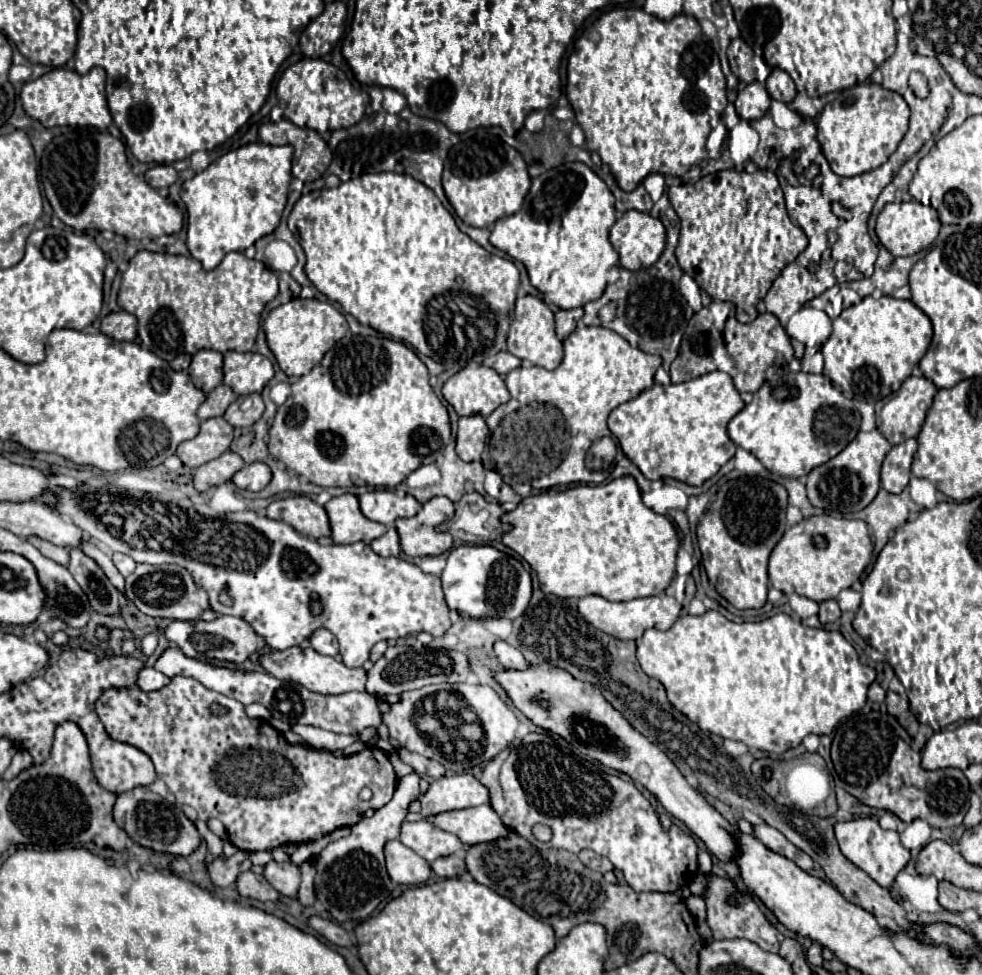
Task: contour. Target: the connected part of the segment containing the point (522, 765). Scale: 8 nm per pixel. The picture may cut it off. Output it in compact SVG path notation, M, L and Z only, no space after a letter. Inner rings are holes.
M529 733L523 739L515 739L509 749L503 750L491 761L497 763L499 785L503 789L503 805L495 803L494 811L511 831L529 839L529 843L537 845L537 849L561 847L571 853L579 853L585 847L593 849L621 869L625 881L635 891L677 891L683 885L689 885L697 875L697 845L693 837L685 835L677 825L671 827L671 833L665 833L651 803L631 781L603 773L603 769L593 761L579 757L567 743L561 745L549 733ZM533 823L549 825L553 829L553 839L549 843L539 843L533 839Z

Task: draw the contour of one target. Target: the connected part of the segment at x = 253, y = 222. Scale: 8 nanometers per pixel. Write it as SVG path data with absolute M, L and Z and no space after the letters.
M251 143L223 155L219 161L211 163L205 171L197 173L193 179L183 183L181 199L187 207L187 247L191 255L203 265L205 271L215 269L221 259L231 251L245 251L257 239L273 233L281 221L281 213L289 195L291 181L291 159L293 147L271 147L261 143Z

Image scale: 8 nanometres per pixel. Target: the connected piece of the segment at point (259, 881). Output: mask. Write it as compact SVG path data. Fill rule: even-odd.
M245 871L239 875L237 891L243 897L251 897L257 901L277 901L279 899L279 893L265 881L265 877L253 871Z

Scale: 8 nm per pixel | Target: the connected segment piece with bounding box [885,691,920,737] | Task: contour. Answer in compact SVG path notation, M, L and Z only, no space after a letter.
M887 691L887 711L893 717L897 717L897 721L907 729L910 736L915 736L919 730L920 723L911 715L910 705L907 696Z

